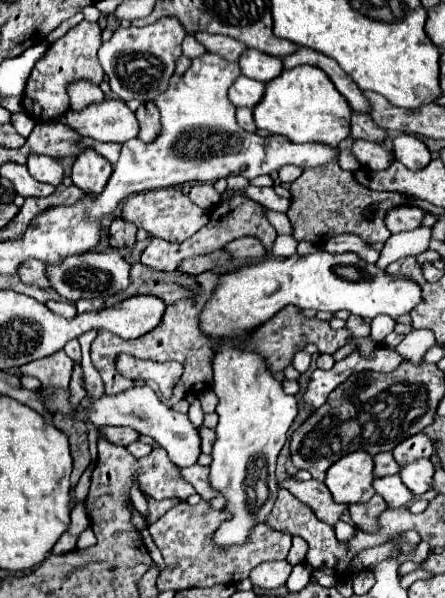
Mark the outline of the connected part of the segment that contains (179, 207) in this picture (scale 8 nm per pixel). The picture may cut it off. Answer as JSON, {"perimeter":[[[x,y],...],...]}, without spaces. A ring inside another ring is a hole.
{"perimeter":[[[172,188],[162,190],[150,190],[134,194],[126,200],[122,218],[134,222],[138,228],[144,228],[148,234],[156,238],[164,238],[168,242],[182,242],[190,238],[194,232],[198,232],[208,222],[208,210],[198,208],[186,194]]]}

